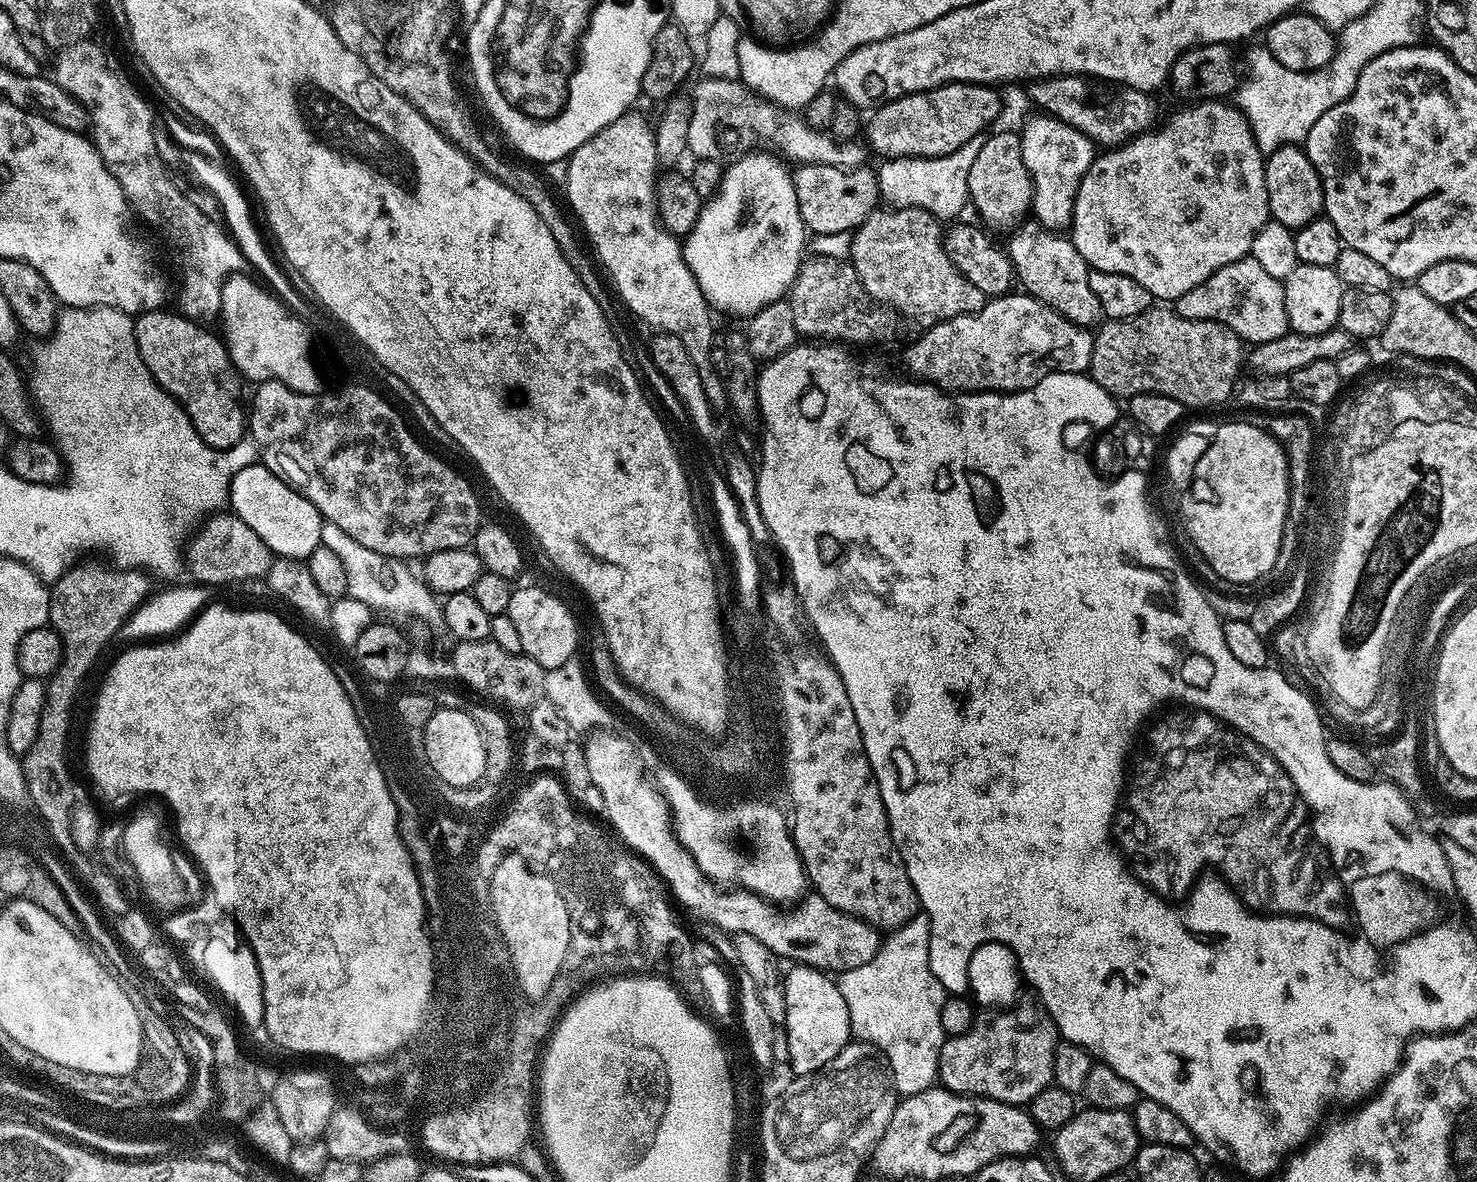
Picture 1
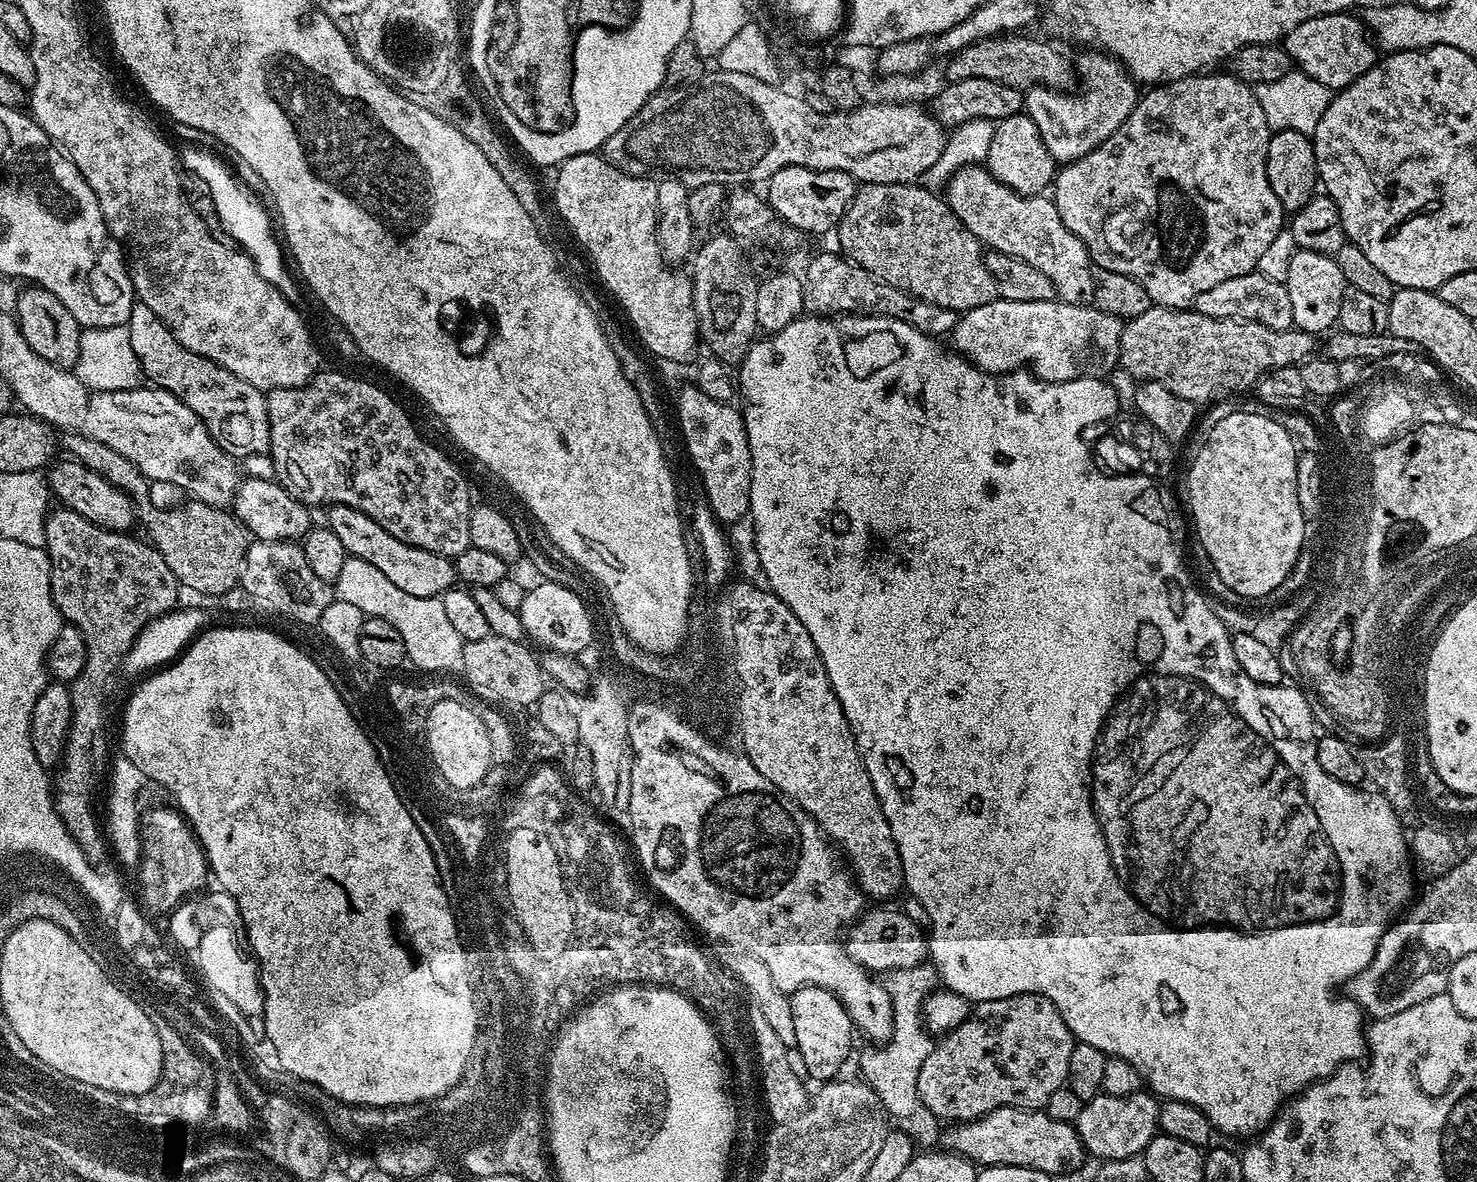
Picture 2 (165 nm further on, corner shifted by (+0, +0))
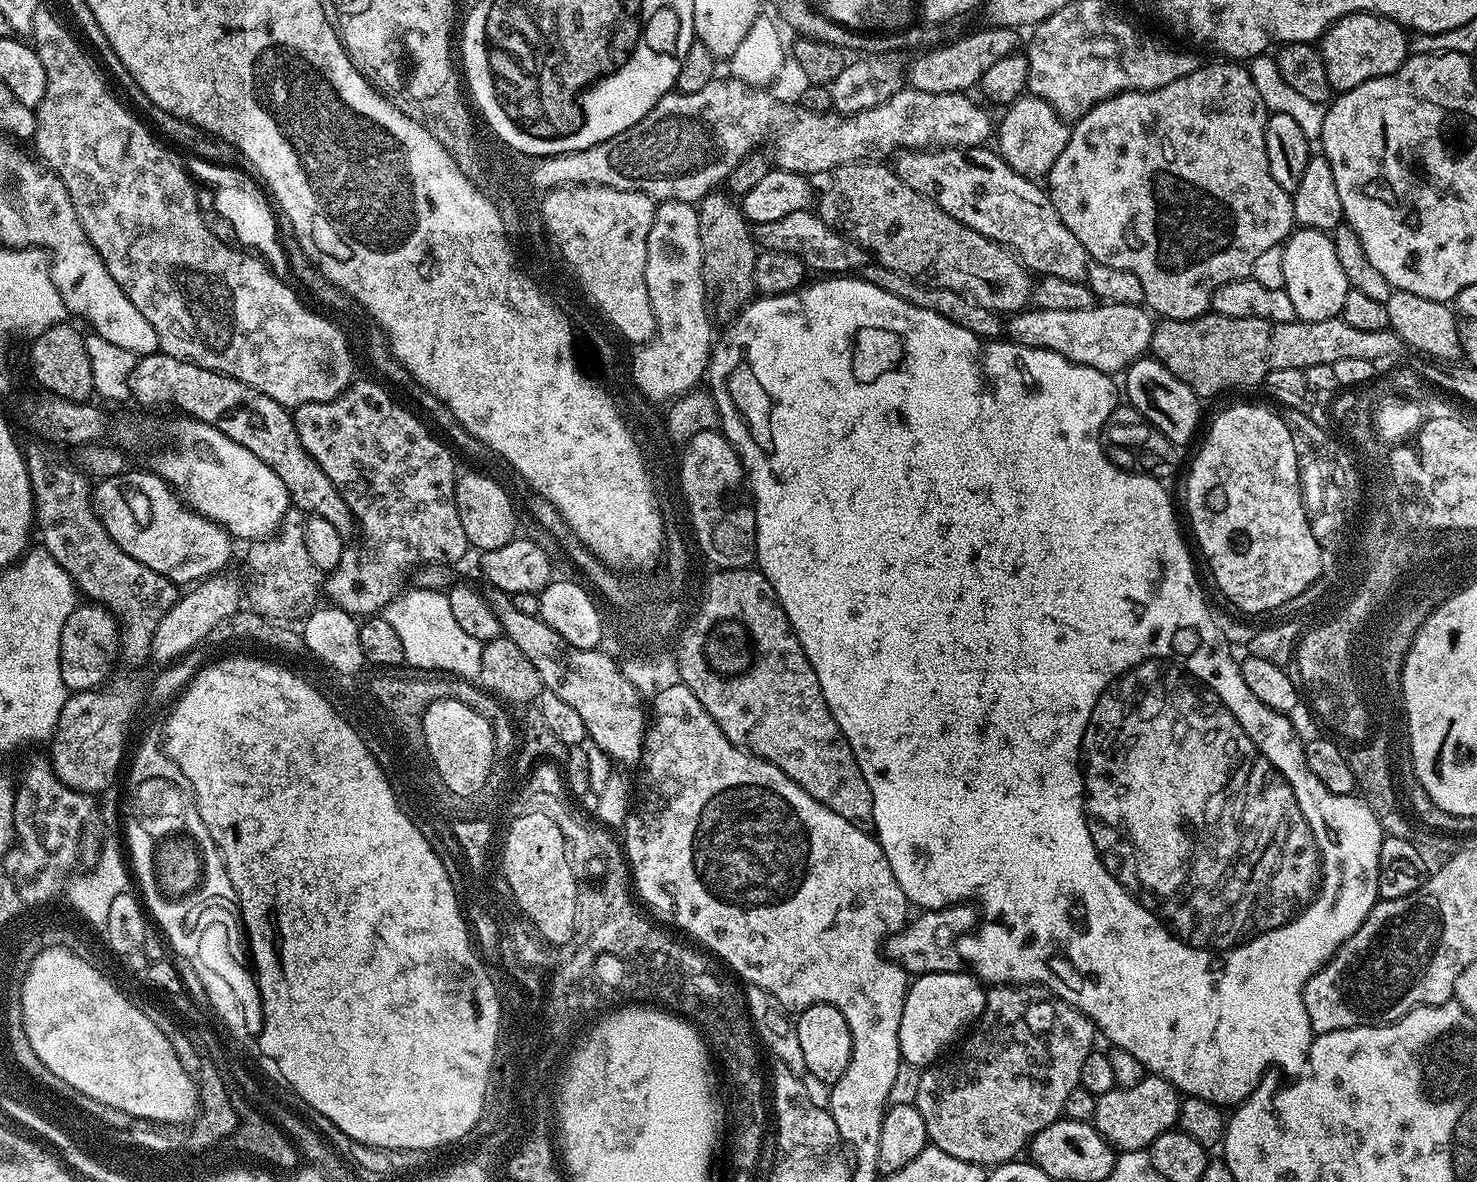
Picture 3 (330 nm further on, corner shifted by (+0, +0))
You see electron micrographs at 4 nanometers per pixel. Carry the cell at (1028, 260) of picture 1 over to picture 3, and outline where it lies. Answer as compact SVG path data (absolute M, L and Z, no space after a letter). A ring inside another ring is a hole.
M936 146L931 150L900 150L894 156L894 171L910 190L918 190L958 222L1004 245L1033 273L1083 281L1088 274L1089 254L1066 230L1066 222L1054 210L1047 191L1041 185L1039 188L1035 179L1013 170L999 151L990 149Z

